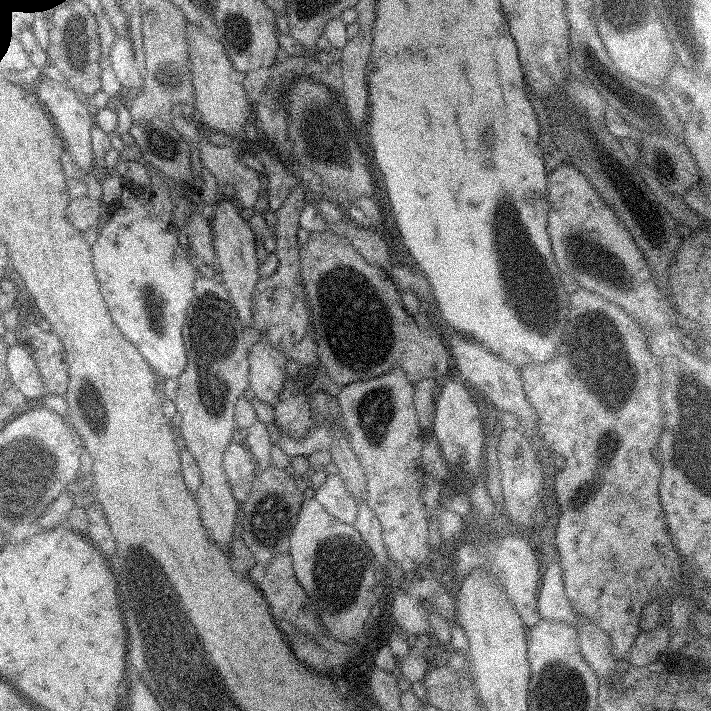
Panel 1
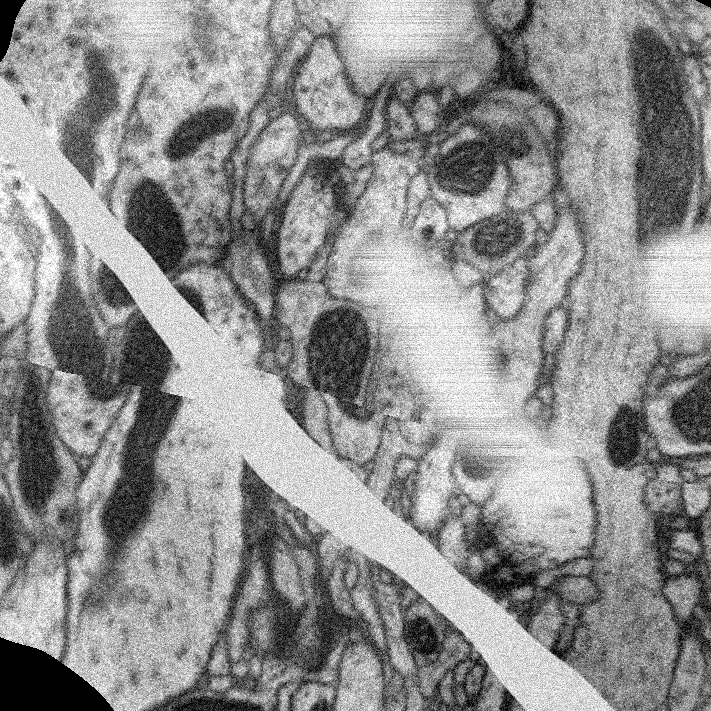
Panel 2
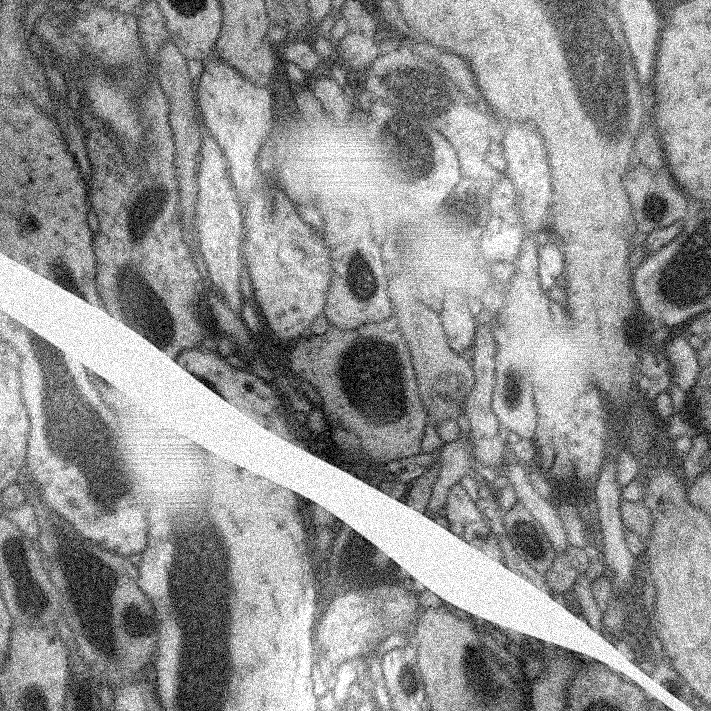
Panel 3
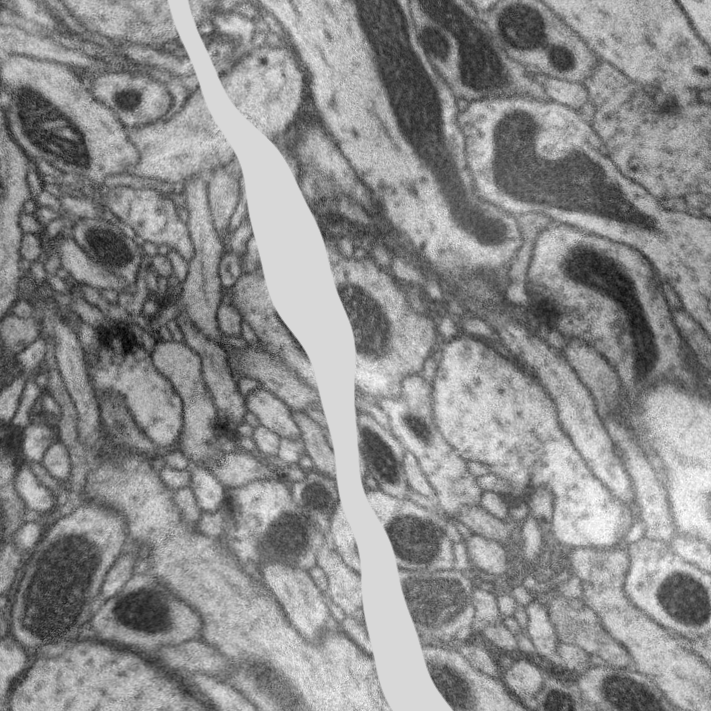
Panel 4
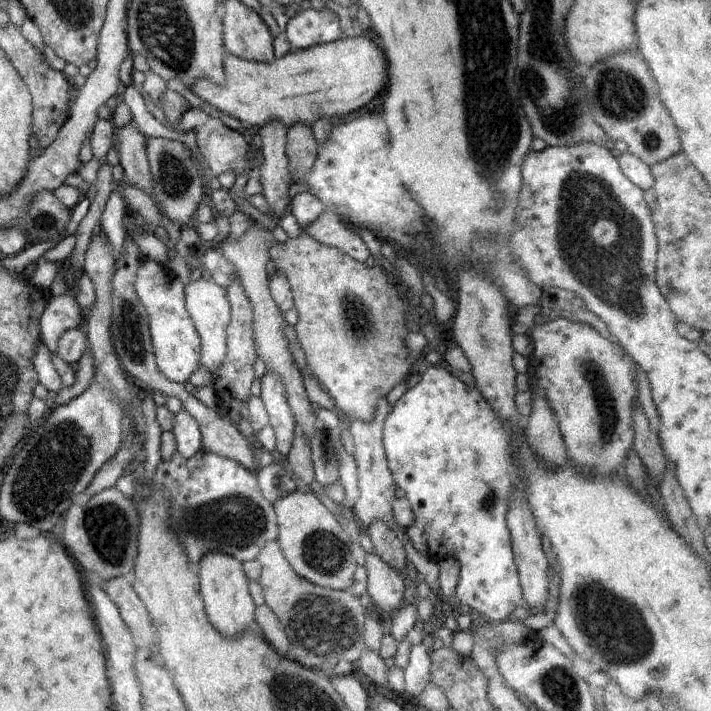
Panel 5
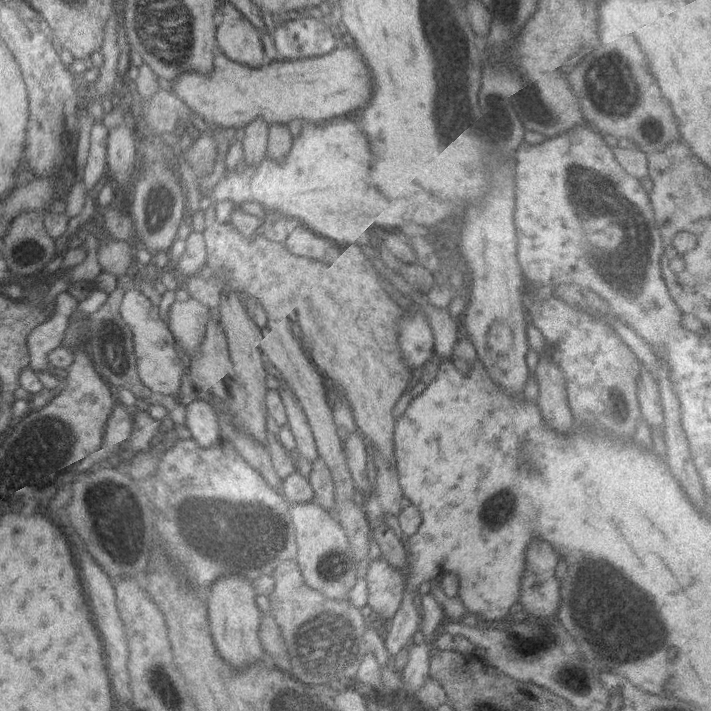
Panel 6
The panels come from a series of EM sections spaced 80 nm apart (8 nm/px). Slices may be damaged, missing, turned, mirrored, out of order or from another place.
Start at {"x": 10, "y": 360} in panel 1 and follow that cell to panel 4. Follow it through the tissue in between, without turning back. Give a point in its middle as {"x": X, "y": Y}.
{"x": 37, "y": 498}

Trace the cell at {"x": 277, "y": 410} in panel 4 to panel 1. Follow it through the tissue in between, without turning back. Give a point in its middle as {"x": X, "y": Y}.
{"x": 267, "y": 376}

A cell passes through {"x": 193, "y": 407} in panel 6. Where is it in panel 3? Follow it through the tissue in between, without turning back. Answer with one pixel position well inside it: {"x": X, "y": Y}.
{"x": 550, "y": 266}

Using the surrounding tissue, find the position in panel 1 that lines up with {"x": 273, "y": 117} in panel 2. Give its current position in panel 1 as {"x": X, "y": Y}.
{"x": 536, "y": 521}

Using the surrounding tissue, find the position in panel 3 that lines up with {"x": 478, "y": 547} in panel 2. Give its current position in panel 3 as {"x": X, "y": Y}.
{"x": 538, "y": 479}

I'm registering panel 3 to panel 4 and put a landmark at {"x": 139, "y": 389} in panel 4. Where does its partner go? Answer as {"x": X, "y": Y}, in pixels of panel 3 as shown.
{"x": 558, "y": 400}

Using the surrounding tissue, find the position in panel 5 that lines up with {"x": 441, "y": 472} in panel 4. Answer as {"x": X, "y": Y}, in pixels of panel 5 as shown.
{"x": 373, "y": 490}

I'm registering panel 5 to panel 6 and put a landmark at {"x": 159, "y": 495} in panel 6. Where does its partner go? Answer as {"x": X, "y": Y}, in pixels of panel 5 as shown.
{"x": 150, "y": 505}

